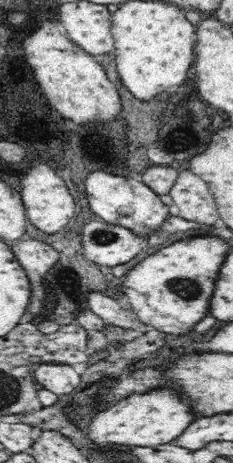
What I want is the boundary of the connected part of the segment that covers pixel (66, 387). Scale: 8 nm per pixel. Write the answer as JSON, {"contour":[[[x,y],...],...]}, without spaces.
{"contour":[[[38,364],[33,371],[35,381],[39,388],[56,393],[56,395],[66,395],[72,393],[78,385],[84,385],[74,367],[66,364]]]}

